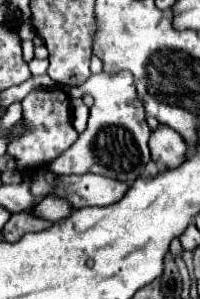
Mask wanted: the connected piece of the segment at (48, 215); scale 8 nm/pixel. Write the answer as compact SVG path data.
M46 197L40 205L34 207L32 215L44 219L44 221L60 221L64 217L68 217L72 213L72 209L68 207L68 203L64 199L52 199Z

